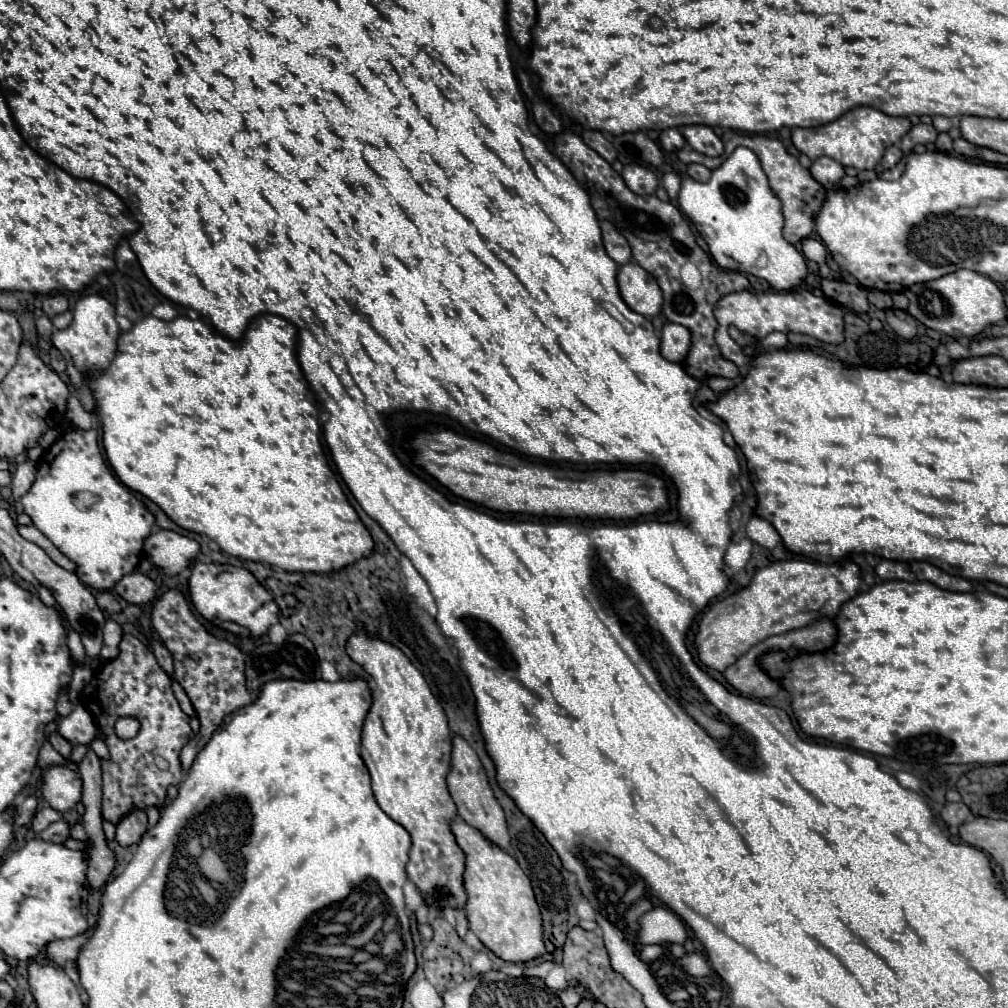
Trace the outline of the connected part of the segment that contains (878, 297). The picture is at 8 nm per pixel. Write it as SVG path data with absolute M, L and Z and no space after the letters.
M869 290L868 300L879 309L885 310L893 307L893 301L889 292Z

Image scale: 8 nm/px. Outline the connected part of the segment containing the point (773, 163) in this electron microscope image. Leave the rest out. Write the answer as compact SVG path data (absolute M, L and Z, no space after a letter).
M726 131L722 135L722 141L724 141L724 153L720 157L704 157L702 153L696 153L694 149L688 149L688 145L686 145L684 149L678 151L678 159L682 163L700 163L700 165L704 165L708 169L716 169L718 165L722 165L730 157L730 153L738 145L744 145L744 147L752 149L756 153L756 157L760 159L762 169L768 175L768 181L770 181L772 189L778 193L778 197L782 201L782 211L784 211L784 219L786 219L784 237L794 245L798 245L802 239L810 237L814 227L816 227L816 223L814 223L816 213L820 211L820 207L822 207L822 203L826 199L826 189L810 175L810 171L804 169L798 163L798 159L794 155L790 155L786 151L786 147L778 139L770 139L766 135L748 135L748 133L742 133L742 131Z

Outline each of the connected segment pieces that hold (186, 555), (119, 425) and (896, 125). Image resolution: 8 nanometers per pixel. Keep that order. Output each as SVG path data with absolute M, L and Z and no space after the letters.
M158 529L144 539L144 555L166 575L182 573L200 553L200 545L194 539L178 535L174 531Z
M270 313L254 317L246 327L244 335L240 337L240 341L232 341L216 333L212 325L204 323L202 319L176 317L174 321L168 323L150 315L134 323L132 331L120 335L118 339L118 353L112 361L112 367L108 369L106 375L98 377L98 405L104 425L104 447L110 465L114 467L116 475L126 487L158 503L176 525L214 539L224 553L248 561L276 565L284 571L330 573L372 555L374 541L366 525L360 521L356 509L350 505L334 471L328 465L328 457L320 441L320 423L318 423L320 405L298 363L296 341L298 341L298 329L284 317Z
M854 107L844 113L840 119L820 125L820 127L796 127L792 131L792 143L808 155L812 161L826 155L838 161L840 165L850 165L854 169L874 169L882 159L886 147L898 145L900 139L912 129L908 117L890 117L874 107Z

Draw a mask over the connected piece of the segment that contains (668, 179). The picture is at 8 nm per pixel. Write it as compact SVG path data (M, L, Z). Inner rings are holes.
M666 173L664 179L662 179L662 185L668 191L670 199L676 199L678 197L678 191L680 191L680 185L682 185L682 179L676 173Z

